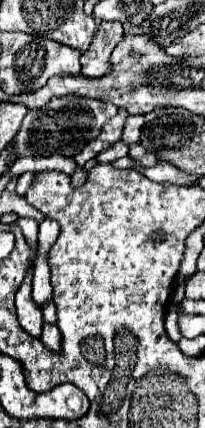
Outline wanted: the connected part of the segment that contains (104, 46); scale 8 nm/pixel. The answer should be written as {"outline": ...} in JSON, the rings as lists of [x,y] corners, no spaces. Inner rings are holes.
{"outline":[[[100,22],[98,32],[90,44],[90,48],[82,54],[82,74],[88,78],[102,78],[102,74],[110,72],[110,54],[124,38],[124,30],[120,22]]]}

